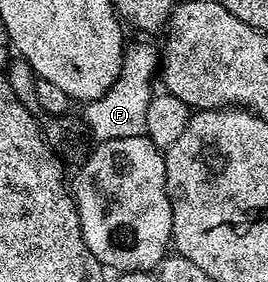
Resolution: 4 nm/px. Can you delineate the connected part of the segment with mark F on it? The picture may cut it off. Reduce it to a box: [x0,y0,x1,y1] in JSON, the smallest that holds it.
[84,44,159,142]

